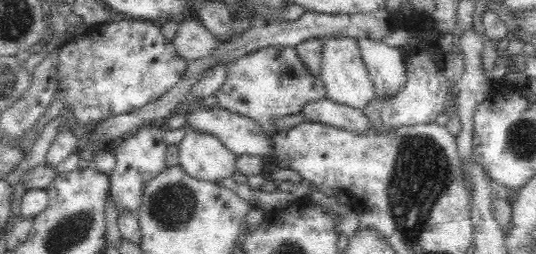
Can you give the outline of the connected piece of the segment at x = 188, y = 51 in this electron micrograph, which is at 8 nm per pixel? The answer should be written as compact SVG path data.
M188 17L179 21L179 29L173 31L170 42L176 53L185 61L209 57L218 48L219 42L197 18Z

